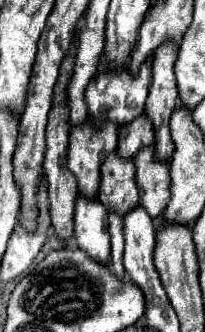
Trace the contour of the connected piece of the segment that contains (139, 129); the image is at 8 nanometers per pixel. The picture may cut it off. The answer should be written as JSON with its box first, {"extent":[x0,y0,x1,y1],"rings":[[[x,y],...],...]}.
{"extent":[116,114,154,160],"rings":[[[142,114],[134,122],[130,122],[130,126],[124,126],[120,130],[116,154],[122,160],[132,160],[138,150],[150,144],[154,144],[154,130],[150,126],[150,120]]]}

